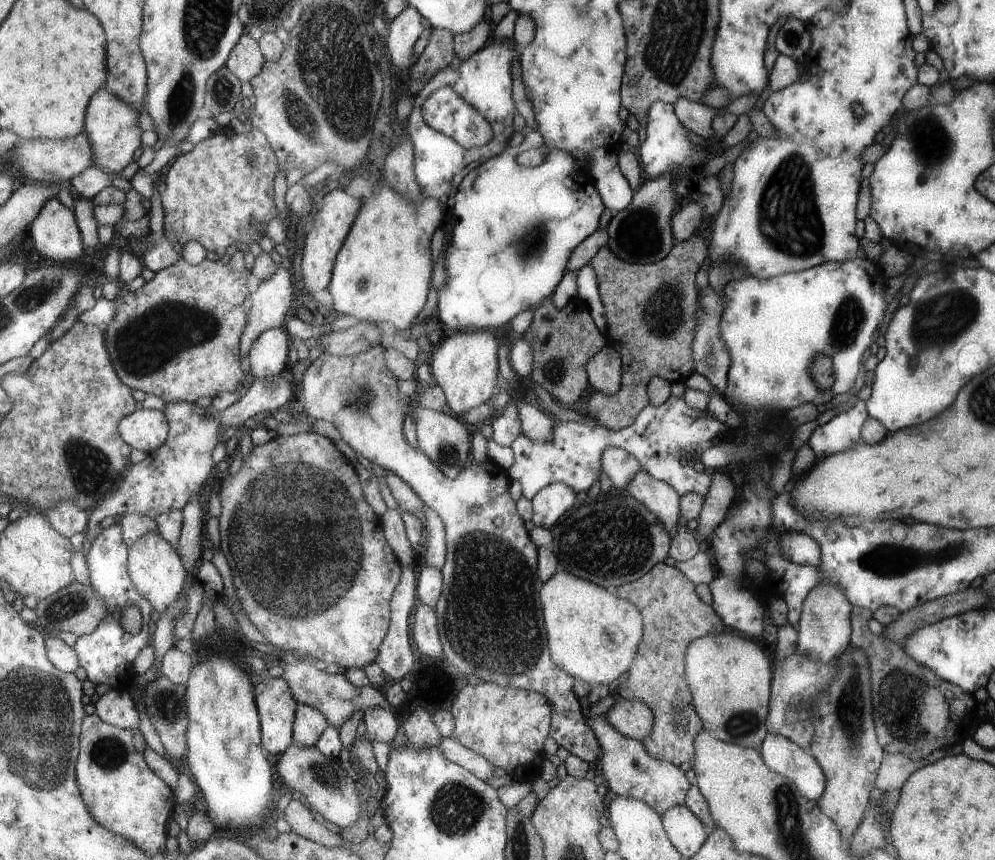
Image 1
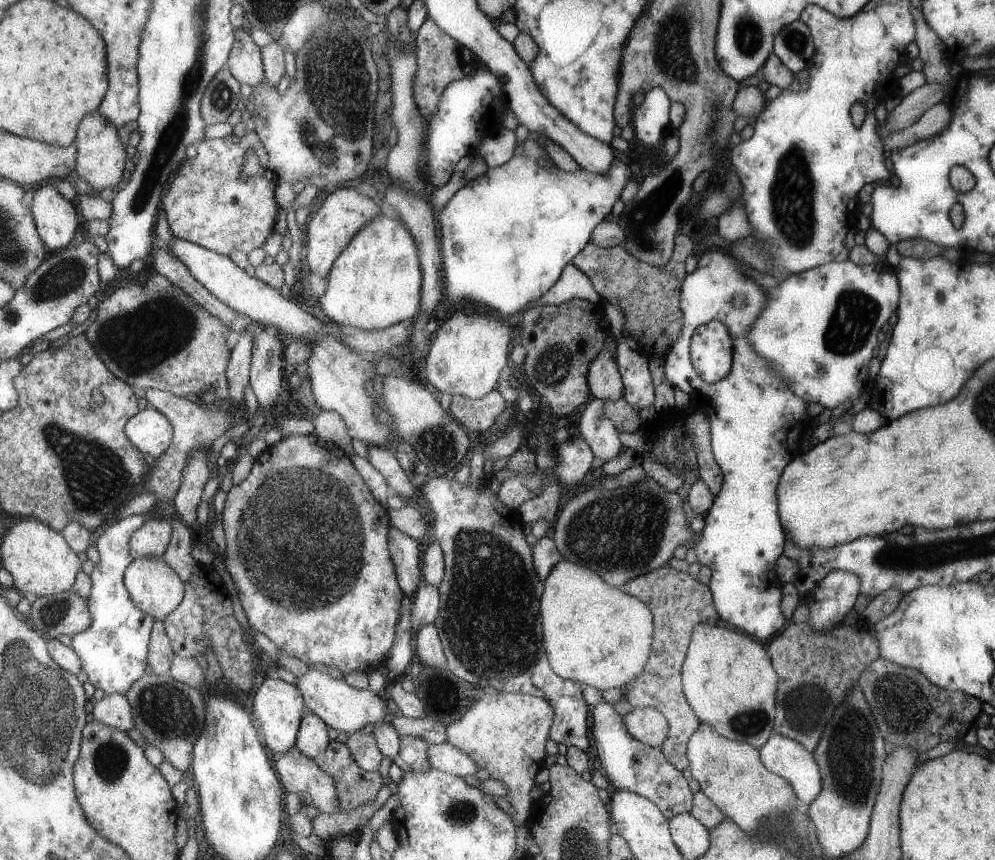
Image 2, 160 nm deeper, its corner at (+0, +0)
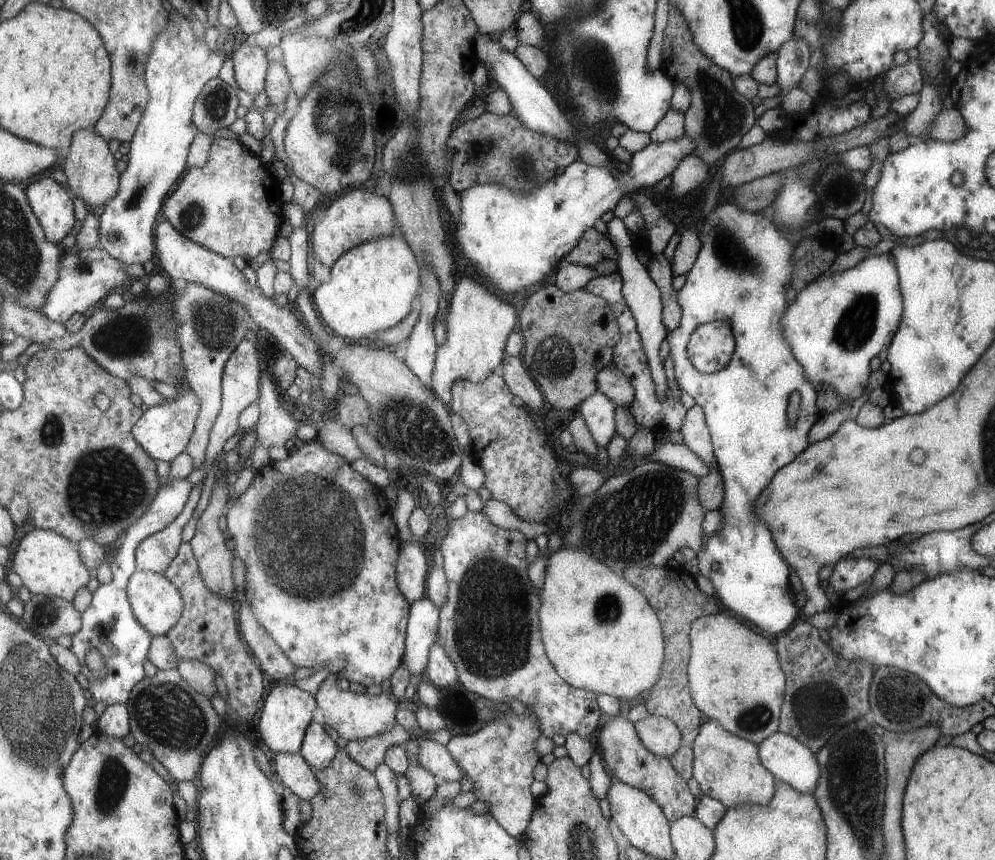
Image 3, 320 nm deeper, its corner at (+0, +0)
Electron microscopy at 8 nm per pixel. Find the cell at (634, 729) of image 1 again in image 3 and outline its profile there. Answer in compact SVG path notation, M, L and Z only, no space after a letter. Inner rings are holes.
M647 715L634 722L634 729L643 746L654 755L669 758L683 742L680 730L671 719L659 715Z

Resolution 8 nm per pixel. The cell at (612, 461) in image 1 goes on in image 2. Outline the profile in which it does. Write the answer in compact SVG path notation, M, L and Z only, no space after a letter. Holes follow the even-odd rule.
M593 398L587 402L579 418L579 436L590 446L592 455L609 460L613 458L622 446L619 443L618 430L605 416L603 410L604 401Z

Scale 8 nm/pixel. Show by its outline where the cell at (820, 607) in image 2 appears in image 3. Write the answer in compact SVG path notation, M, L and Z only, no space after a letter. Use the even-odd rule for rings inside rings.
M849 557L839 560L832 566L831 576L828 582L839 594L842 594L873 577L879 562L868 557Z

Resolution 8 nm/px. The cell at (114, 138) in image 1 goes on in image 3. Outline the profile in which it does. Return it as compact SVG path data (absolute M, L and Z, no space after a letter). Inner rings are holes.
M81 129L74 134L72 145L65 152L63 167L66 170L69 190L74 198L84 200L88 206L106 206L106 204L118 196L120 189L120 176L117 170L117 160L113 152L109 150L109 142L95 129Z

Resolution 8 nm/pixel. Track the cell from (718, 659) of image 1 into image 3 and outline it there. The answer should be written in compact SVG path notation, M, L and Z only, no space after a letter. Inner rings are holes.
M719 611L696 618L690 625L689 637L690 694L703 719L713 719L731 734L756 745L777 731L786 675L771 642L741 620Z

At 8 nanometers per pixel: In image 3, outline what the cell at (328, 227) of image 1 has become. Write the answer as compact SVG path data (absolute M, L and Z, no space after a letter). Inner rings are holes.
M355 189L339 196L329 204L325 210L323 220L315 224L311 232L311 252L325 266L331 266L343 253L367 241L379 237L389 237L396 233L394 220L396 219L393 206L389 198L375 195L368 191Z

